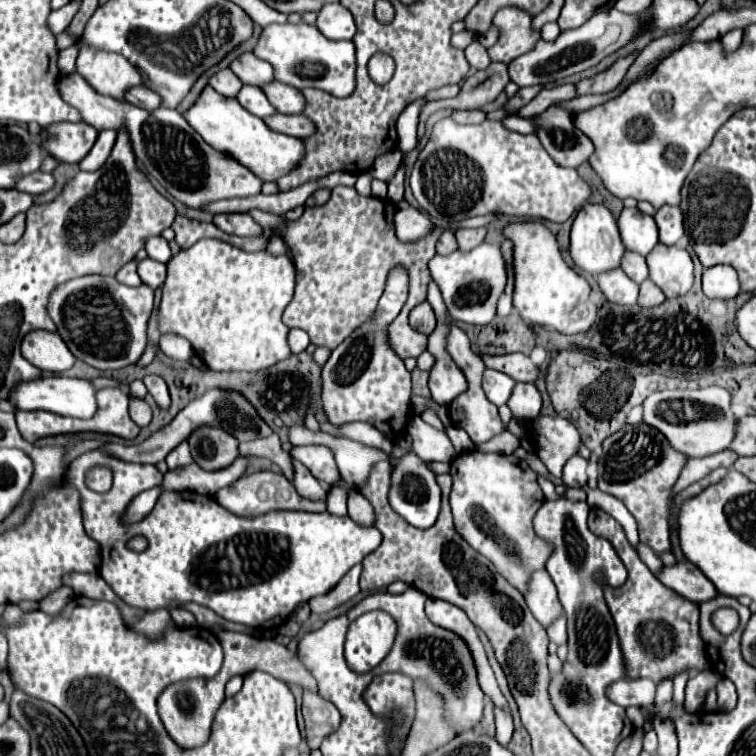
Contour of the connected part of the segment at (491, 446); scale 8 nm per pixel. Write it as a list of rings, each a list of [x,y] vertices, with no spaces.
[[[503,431],[501,435],[493,437],[491,441],[487,441],[487,443],[483,443],[483,445],[479,445],[477,449],[479,449],[479,451],[501,453],[501,455],[511,455],[519,445],[521,445],[521,439],[519,439],[519,437],[515,437],[515,435],[513,435],[513,433],[509,433],[509,431]]]

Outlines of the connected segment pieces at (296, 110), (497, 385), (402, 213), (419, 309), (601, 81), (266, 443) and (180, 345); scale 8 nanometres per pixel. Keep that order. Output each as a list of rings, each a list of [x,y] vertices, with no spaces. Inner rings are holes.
[[[271,81],[271,85],[267,85],[267,89],[263,91],[267,93],[267,99],[271,101],[271,105],[275,105],[277,113],[299,115],[305,107],[305,97],[295,87],[283,85],[279,81]]]
[[[485,369],[483,391],[485,391],[487,399],[491,403],[495,403],[497,407],[505,405],[509,401],[513,387],[515,387],[515,381],[509,375],[505,375],[501,371],[495,371],[495,369]]]
[[[405,201],[397,203],[395,225],[397,225],[397,237],[401,241],[417,241],[431,229],[429,217],[425,217],[421,211],[417,211]]]
[[[425,301],[421,305],[417,305],[411,315],[409,315],[409,323],[415,331],[419,333],[425,333],[425,335],[431,335],[431,331],[435,329],[435,313],[431,309],[431,305]]]
[[[631,53],[631,55],[623,57],[623,59],[617,59],[605,71],[601,71],[601,73],[589,77],[589,79],[579,81],[577,83],[577,93],[579,95],[591,95],[591,93],[609,93],[609,91],[613,91],[621,83],[621,79],[625,77],[627,69],[631,67],[631,63],[635,61],[637,55],[639,53]]]
[[[273,433],[271,437],[265,437],[265,439],[255,439],[255,441],[249,441],[249,443],[241,443],[239,445],[239,451],[243,457],[247,455],[257,455],[257,457],[267,457],[271,461],[275,461],[281,471],[285,473],[285,477],[289,481],[293,481],[293,469],[291,469],[291,459],[289,459],[289,453],[281,449],[281,443],[279,443],[279,437]]]
[[[165,333],[161,335],[161,341],[159,341],[159,349],[177,359],[177,361],[189,361],[191,355],[193,355],[193,349],[191,349],[191,343],[185,339],[185,337],[179,337],[175,333]]]

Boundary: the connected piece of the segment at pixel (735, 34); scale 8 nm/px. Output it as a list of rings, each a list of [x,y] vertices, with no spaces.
[[[731,29],[729,33],[725,33],[725,35],[721,37],[723,45],[725,45],[729,51],[735,51],[735,49],[741,45],[741,33],[743,33],[743,29]]]

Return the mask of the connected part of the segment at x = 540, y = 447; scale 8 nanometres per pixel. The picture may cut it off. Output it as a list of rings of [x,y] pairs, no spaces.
[[[557,415],[539,417],[537,427],[527,423],[527,437],[531,437],[535,453],[555,477],[561,477],[563,465],[577,453],[581,445],[579,433],[573,423]]]

